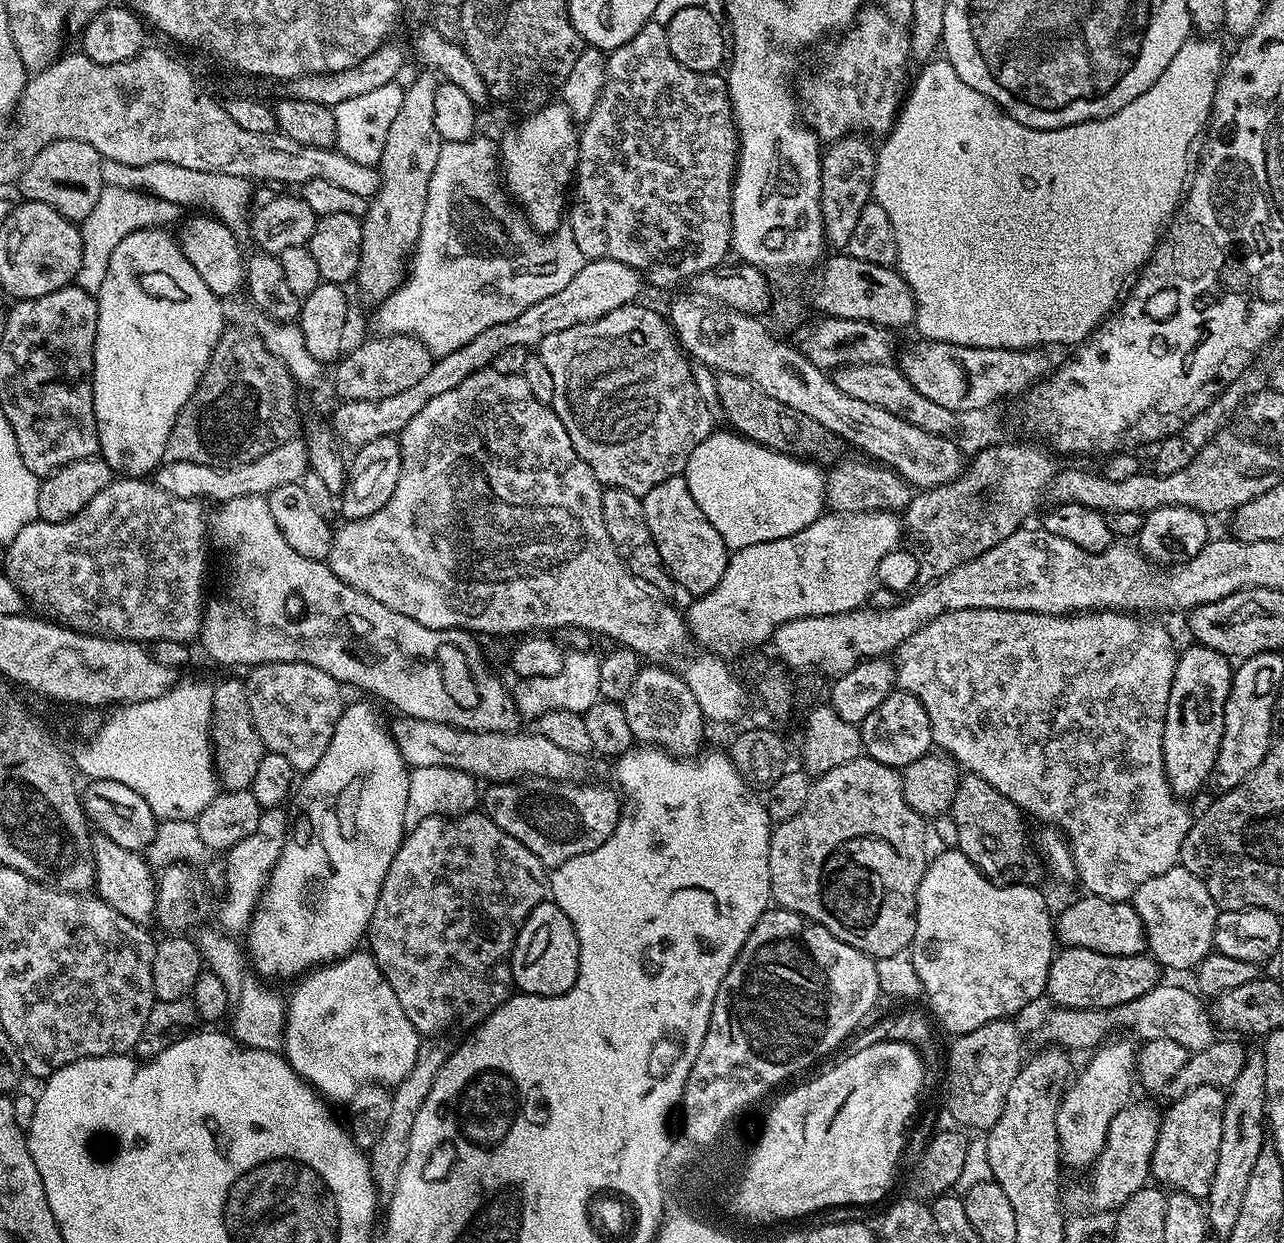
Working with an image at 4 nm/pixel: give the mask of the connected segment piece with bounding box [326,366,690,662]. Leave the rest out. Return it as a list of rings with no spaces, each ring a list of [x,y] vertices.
[[[489,366],[478,370],[474,374],[470,374],[470,378],[462,378],[462,382],[458,382],[458,386],[454,386],[452,390],[446,390],[446,394],[438,394],[438,398],[430,398],[430,402],[426,402],[426,406],[422,406],[422,410],[418,410],[418,414],[414,414],[414,418],[410,418],[410,422],[406,422],[406,426],[398,433],[398,439],[400,442],[400,453],[402,454],[402,474],[398,474],[398,486],[394,486],[394,494],[390,494],[390,502],[386,502],[386,506],[382,506],[382,510],[378,510],[378,514],[370,514],[370,518],[349,520],[341,523],[341,528],[337,527],[333,531],[332,545],[328,551],[326,563],[330,570],[334,570],[334,574],[338,578],[342,578],[342,582],[354,586],[354,590],[362,590],[362,594],[374,598],[374,602],[382,602],[382,606],[390,606],[390,610],[398,610],[398,614],[406,614],[406,618],[414,618],[414,622],[422,622],[422,626],[427,628],[463,628],[465,632],[479,634],[484,637],[508,636],[511,632],[532,634],[537,630],[552,630],[548,628],[565,627],[564,629],[566,630],[583,630],[589,634],[597,632],[600,636],[609,636],[610,639],[616,640],[612,642],[634,650],[648,662],[668,662],[668,659],[675,652],[682,651],[687,644],[690,644],[690,633],[685,613],[681,609],[679,612],[678,609],[671,608],[664,601],[665,597],[663,595],[645,587],[641,581],[637,580],[634,574],[630,574],[630,570],[622,562],[622,558],[618,558],[618,554],[614,550],[614,542],[610,542],[610,534],[606,534],[606,518],[602,518],[601,484],[594,478],[590,466],[586,466],[586,462],[582,462],[578,450],[574,450],[574,442],[570,442],[570,434],[566,434],[566,426],[562,426],[558,414],[549,405],[543,404],[534,396],[533,391],[530,390],[529,383],[526,382],[526,378],[522,375],[498,374],[498,370],[494,370]]]

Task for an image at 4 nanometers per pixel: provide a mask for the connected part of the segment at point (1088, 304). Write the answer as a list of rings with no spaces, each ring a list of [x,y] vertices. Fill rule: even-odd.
[[[1189,38],[1182,50],[1170,58],[1170,66],[1162,70],[1162,78],[1158,78],[1158,82],[1154,82],[1146,94],[1130,102],[1130,106],[1122,106],[1122,110],[1101,120],[1087,120],[1054,130],[1022,126],[1022,122],[1007,116],[993,100],[986,98],[986,94],[978,94],[974,86],[966,86],[966,82],[958,78],[958,70],[954,70],[947,58],[936,58],[925,63],[928,65],[921,70],[912,93],[911,88],[907,93],[892,131],[883,137],[884,145],[879,145],[872,183],[872,200],[882,206],[886,214],[890,214],[890,226],[894,226],[895,267],[912,291],[916,303],[914,328],[921,332],[924,340],[941,340],[975,348],[1025,349],[1048,346],[1044,344],[1076,346],[1087,340],[1088,335],[1104,323],[1109,313],[1117,307],[1126,285],[1151,260],[1166,225],[1173,219],[1185,195],[1186,181],[1190,176],[1188,151],[1196,135],[1198,140],[1205,131],[1208,117],[1212,114],[1216,84],[1226,63],[1226,48],[1224,52],[1223,46],[1212,39],[1216,38]]]

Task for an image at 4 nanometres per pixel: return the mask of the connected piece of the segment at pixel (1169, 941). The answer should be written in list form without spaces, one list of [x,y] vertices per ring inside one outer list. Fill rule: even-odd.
[[[1177,866],[1150,878],[1150,882],[1142,882],[1142,886],[1138,886],[1130,903],[1144,923],[1147,951],[1152,959],[1165,969],[1173,968],[1176,972],[1182,971],[1183,968],[1195,969],[1196,965],[1204,961],[1213,951],[1212,939],[1218,909],[1214,898],[1210,898],[1210,890],[1206,890],[1203,882],[1194,874],[1190,874],[1190,870]]]

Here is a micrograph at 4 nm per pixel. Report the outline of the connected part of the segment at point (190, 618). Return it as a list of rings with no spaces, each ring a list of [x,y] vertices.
[[[114,478],[106,490],[100,491],[97,496],[90,498],[86,506],[74,518],[66,522],[46,522],[37,518],[22,530],[14,539],[7,541],[8,553],[4,556],[3,575],[8,581],[24,595],[25,601],[37,604],[41,613],[55,618],[65,626],[71,626],[77,630],[95,630],[109,638],[117,640],[135,640],[137,642],[155,642],[169,640],[170,642],[182,642],[191,645],[199,637],[200,622],[206,607],[206,595],[204,596],[204,575],[208,572],[208,552],[204,547],[209,547],[210,524],[206,519],[199,503],[194,500],[183,500],[174,494],[166,494],[155,482],[148,478]]]

